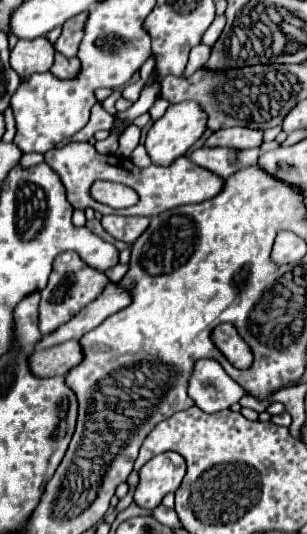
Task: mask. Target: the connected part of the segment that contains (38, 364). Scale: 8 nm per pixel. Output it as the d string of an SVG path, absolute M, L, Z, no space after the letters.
M69 340L51 348L39 348L31 360L31 372L35 376L65 376L71 368L75 368L83 360L83 348L79 340Z

